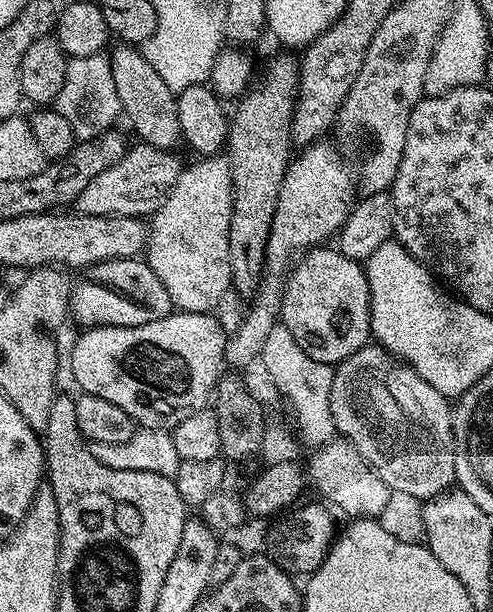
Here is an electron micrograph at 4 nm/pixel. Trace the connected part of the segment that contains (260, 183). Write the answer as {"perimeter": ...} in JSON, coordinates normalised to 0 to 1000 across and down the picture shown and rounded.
{"perimeter":[[[568,85],[568,88],[552,96],[548,96],[533,118],[531,124],[517,136],[511,145],[505,145],[481,168],[483,176],[477,183],[473,181],[469,196],[465,198],[462,211],[462,230],[458,234],[458,257],[467,275],[471,276],[471,345],[467,346],[467,451],[471,453],[469,472],[477,474],[487,480],[489,487],[495,490],[509,490],[519,485],[525,479],[527,469],[538,458],[538,438],[535,426],[540,425],[540,408],[542,408],[542,392],[548,391],[550,379],[550,361],[556,359],[558,335],[564,333],[566,309],[572,307],[572,297],[576,291],[576,283],[584,278],[584,270],[588,266],[588,250],[584,252],[584,242],[594,240],[594,230],[590,227],[592,217],[592,193],[594,193],[594,176],[600,168],[600,147],[602,137],[606,134],[606,100],[596,93],[588,93],[580,85]]]}

